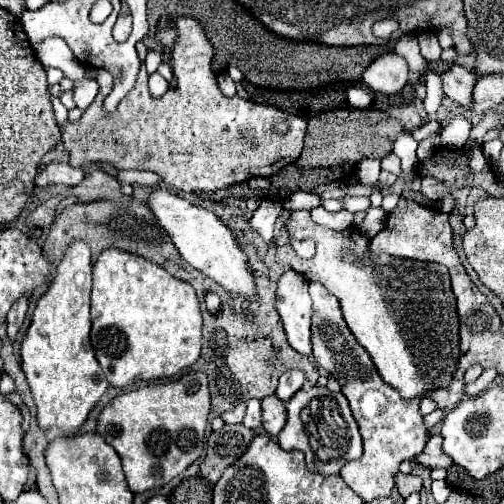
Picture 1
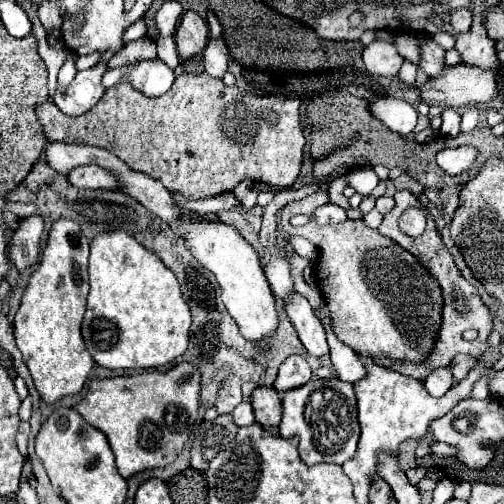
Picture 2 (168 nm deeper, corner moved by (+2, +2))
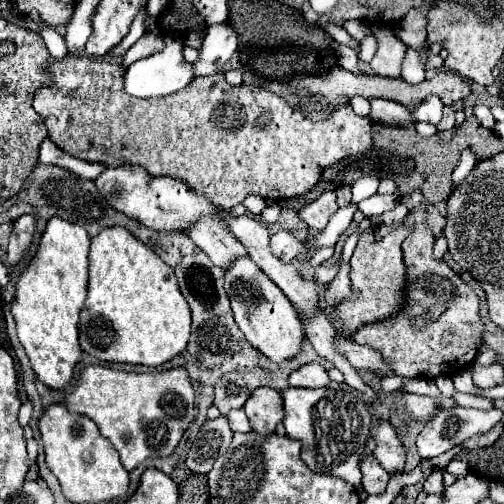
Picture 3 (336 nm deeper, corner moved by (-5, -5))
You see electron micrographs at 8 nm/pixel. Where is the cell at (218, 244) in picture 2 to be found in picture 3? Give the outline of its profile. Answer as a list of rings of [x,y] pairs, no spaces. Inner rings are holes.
[[[238,257],[232,261],[232,265],[226,269],[226,283],[224,289],[230,297],[232,311],[236,325],[244,333],[246,341],[264,353],[272,361],[284,361],[292,359],[304,341],[304,329],[298,319],[298,313],[294,305],[288,301],[288,297],[258,269],[258,265],[248,257]]]

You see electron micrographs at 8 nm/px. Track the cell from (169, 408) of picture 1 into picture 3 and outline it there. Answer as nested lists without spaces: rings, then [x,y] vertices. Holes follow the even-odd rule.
[[[86,367],[66,395],[72,413],[90,417],[100,433],[116,447],[126,471],[136,469],[150,457],[170,457],[178,447],[188,423],[196,417],[196,393],[186,369],[154,373],[128,373],[110,367]]]

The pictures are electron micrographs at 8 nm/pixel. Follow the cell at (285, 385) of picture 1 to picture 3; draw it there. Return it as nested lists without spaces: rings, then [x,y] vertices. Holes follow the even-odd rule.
[[[308,363],[308,365],[302,365],[300,369],[296,369],[290,379],[288,379],[288,385],[290,387],[304,387],[304,389],[314,389],[314,387],[324,387],[328,385],[330,379],[328,379],[328,373],[324,367],[320,367],[318,363]]]

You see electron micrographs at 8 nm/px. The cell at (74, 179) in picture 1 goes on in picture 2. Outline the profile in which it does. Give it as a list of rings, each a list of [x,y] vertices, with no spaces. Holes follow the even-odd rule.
[[[97,164],[75,168],[75,170],[67,176],[67,180],[69,180],[73,186],[77,186],[77,188],[119,190],[119,178],[117,178],[113,172],[109,172],[109,170],[105,170],[105,168],[97,166]]]

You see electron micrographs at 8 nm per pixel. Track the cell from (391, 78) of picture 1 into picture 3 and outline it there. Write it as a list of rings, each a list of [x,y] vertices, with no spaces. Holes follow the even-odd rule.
[[[372,25],[372,33],[378,39],[378,51],[370,61],[374,75],[380,77],[400,77],[400,65],[404,59],[406,45],[394,35],[390,27]]]

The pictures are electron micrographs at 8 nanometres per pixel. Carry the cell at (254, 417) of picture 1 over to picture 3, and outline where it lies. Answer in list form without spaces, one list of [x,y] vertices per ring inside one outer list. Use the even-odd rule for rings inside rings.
[[[234,409],[234,411],[230,411],[230,413],[228,413],[228,421],[230,421],[230,429],[232,429],[232,431],[238,431],[238,433],[248,433],[248,431],[252,431],[250,421],[248,421],[244,409]]]

